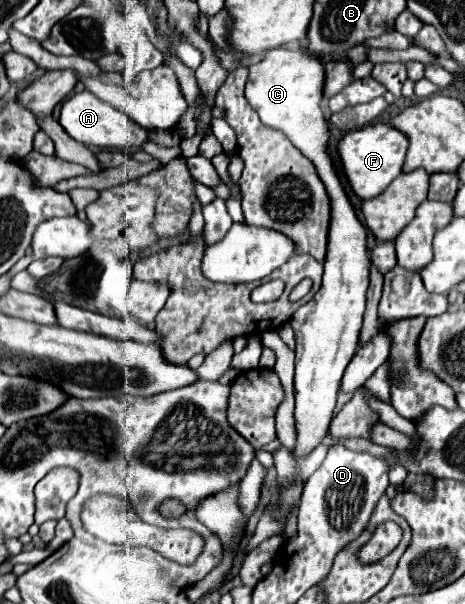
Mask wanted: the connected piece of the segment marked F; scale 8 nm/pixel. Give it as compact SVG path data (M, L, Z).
M378 122L378 124L364 126L360 130L348 132L340 140L338 150L340 150L342 164L344 164L344 172L352 184L352 190L362 200L370 200L382 194L388 188L388 184L402 174L402 166L404 166L406 152L408 152L408 138L406 134L396 130L392 124Z

